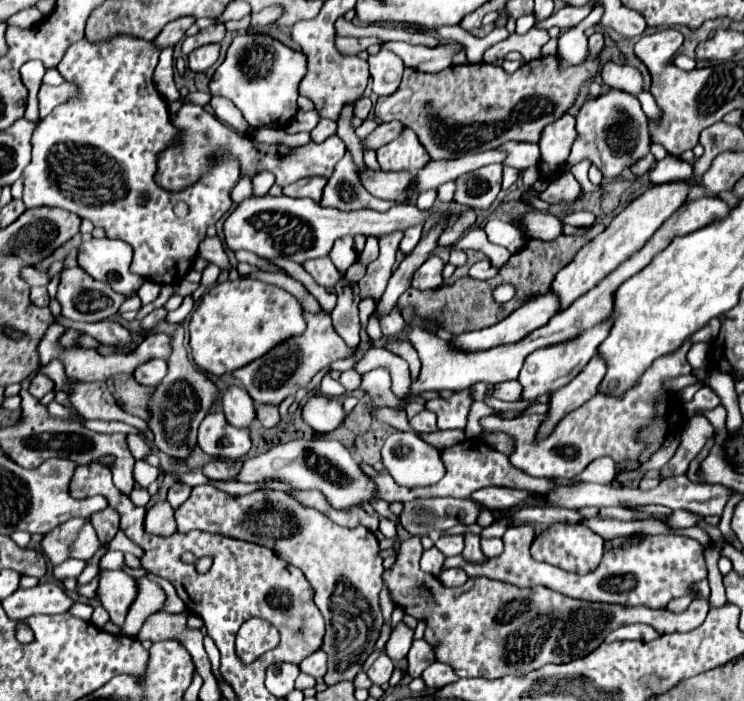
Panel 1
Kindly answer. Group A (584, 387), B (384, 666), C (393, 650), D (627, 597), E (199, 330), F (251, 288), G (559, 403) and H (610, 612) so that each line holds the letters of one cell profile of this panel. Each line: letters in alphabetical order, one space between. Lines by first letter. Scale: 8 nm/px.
A G
B
C
D
E F
H

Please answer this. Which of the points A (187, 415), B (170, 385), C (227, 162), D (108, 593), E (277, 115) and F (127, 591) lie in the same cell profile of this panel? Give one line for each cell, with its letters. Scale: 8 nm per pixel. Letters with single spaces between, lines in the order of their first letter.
A B
C
D F
E

